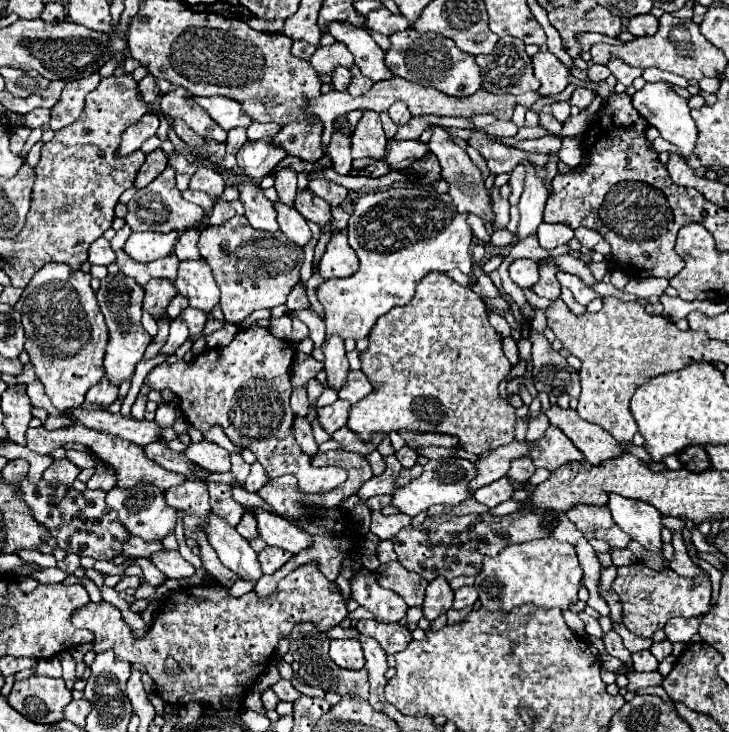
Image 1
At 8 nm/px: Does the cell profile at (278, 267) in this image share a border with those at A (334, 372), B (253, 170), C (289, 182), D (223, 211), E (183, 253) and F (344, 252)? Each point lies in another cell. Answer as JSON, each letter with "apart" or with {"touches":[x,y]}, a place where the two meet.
{"A":"apart","B":"apart","C":"apart","D":{"touches":[220,223]},"E":{"touches":[197,246]},"F":"apart"}

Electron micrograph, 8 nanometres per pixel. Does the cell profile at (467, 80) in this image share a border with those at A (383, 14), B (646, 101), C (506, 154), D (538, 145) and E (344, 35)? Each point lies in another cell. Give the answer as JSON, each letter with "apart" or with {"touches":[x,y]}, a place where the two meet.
{"A":{"touches":[400,31]},"B":"apart","C":"apart","D":"apart","E":{"touches":[388,65]}}

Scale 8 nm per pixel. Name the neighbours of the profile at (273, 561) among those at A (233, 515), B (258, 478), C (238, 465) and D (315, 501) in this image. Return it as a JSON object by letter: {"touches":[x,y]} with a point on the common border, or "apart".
{"A":"apart","B":"apart","C":"apart","D":{"touches":[279,568]}}

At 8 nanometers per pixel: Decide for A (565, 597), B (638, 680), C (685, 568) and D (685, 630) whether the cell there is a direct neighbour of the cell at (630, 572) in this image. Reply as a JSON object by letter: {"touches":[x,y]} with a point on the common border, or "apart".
{"A":"apart","B":"apart","C":{"touches":[684,575]},"D":{"touches":[680,616]}}

